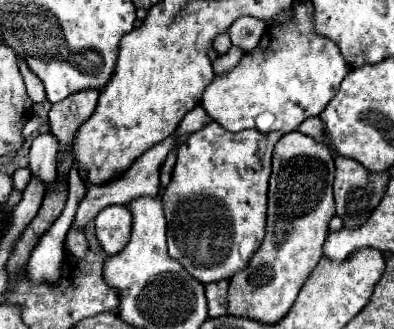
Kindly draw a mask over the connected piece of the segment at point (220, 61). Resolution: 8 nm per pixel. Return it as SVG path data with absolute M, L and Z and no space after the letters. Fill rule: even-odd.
M230 48L226 54L222 54L222 56L218 56L216 60L214 60L214 72L218 74L218 76L222 76L222 74L226 74L228 70L232 70L238 62L240 62L240 58L242 58L242 50L240 48Z

